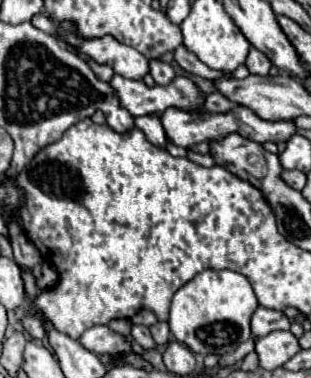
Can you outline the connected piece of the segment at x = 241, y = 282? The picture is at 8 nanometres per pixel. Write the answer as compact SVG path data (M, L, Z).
M205 270L179 288L171 300L169 328L173 336L195 354L233 352L251 336L251 316L257 310L257 296L245 276L233 270Z

